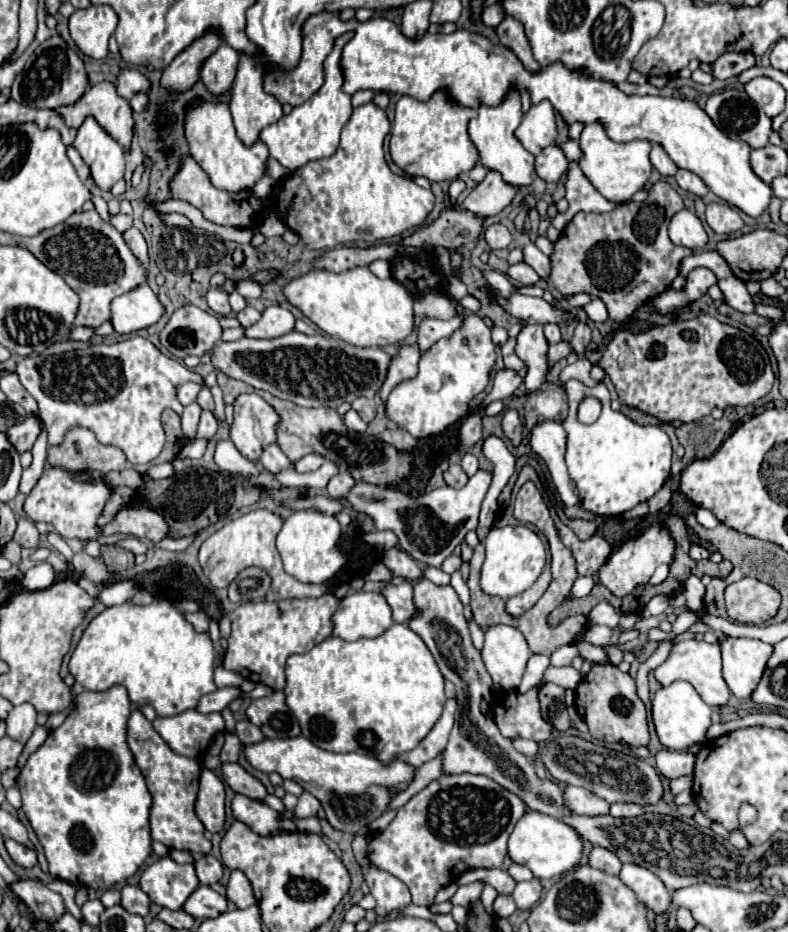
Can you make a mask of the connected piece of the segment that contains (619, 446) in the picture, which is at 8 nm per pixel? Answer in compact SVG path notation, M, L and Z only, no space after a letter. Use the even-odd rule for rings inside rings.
M579 380L565 384L569 396L569 416L563 422L567 430L567 468L579 490L581 506L597 516L619 516L633 506L649 500L671 474L671 442L659 426L635 424L621 412L611 410L611 396L605 384L593 388ZM593 396L601 400L603 412L597 422L585 426L577 420L577 408L583 398Z

